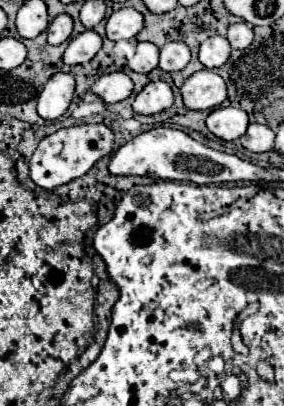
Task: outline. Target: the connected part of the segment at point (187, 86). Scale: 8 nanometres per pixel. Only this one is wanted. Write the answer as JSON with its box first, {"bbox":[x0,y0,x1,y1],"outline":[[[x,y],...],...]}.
{"bbox":[180,69,226,111],"outline":[[[202,69],[184,81],[180,93],[188,109],[212,111],[226,99],[226,83],[214,71]]]}

